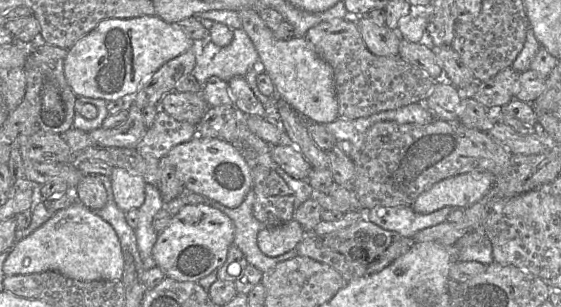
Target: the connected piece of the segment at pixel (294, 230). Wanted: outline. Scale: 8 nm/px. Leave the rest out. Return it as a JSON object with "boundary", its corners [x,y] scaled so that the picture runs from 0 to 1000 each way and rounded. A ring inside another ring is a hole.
{"boundary":[[[524,713],[492,736],[474,739],[458,765],[462,811],[480,837],[496,837],[524,811],[542,769],[542,749]]]}

